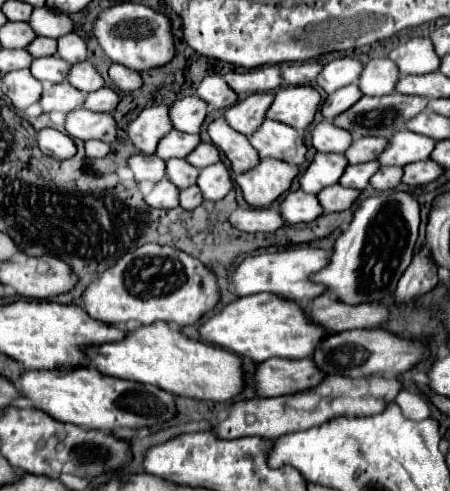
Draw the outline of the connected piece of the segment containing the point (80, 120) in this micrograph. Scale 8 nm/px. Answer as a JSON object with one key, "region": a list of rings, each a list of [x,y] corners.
{"region":[[[77,109],[67,115],[65,129],[71,137],[89,141],[89,139],[99,139],[105,143],[117,141],[119,127],[117,121],[111,113],[93,113],[89,109]]]}

